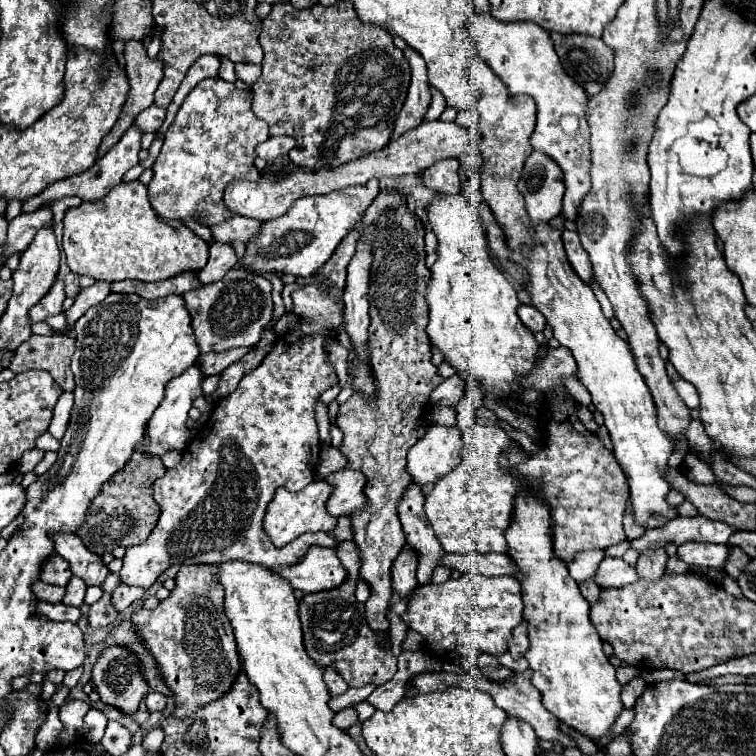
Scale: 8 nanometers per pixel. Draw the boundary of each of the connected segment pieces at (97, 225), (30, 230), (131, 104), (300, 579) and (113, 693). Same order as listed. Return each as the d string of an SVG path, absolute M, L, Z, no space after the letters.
M121 181L103 199L93 203L83 201L79 207L69 207L63 217L63 249L67 255L67 265L73 273L107 281L161 281L183 271L199 271L209 259L209 245L203 239L199 239L189 227L183 227L181 223L169 225L169 221L161 219L153 211L147 199L147 185L141 181Z
M41 205L37 211L33 213L21 213L17 215L11 223L9 223L9 235L7 235L7 247L5 255L9 257L11 253L19 253L25 251L29 247L29 243L33 241L35 233L41 227L49 227L53 223L53 211L49 205Z
M129 39L127 43L125 43L125 51L123 51L123 57L125 57L125 73L127 73L127 79L129 79L129 93L127 93L127 101L125 101L125 105L123 105L123 109L121 109L121 115L117 117L117 121L115 121L115 125L113 125L113 129L105 135L105 139L103 139L103 143L101 143L101 147L99 147L99 155L103 155L103 153L107 153L119 139L121 139L121 135L125 133L125 129L129 129L131 125L133 125L133 121L135 121L135 117L137 117L137 113L139 111L143 111L143 109L147 109L149 105L153 105L153 93L155 93L155 89L159 87L159 83L161 83L161 79L163 79L163 67L165 67L165 63L161 63L161 59L151 59L149 55L147 55L147 49L145 49L145 45L143 45L143 41L137 41L137 39Z
M317 545L309 547L303 559L299 559L297 563L273 567L273 571L303 593L339 587L347 577L347 571L341 567L335 549L325 549Z
M109 645L101 651L99 659L93 665L93 683L97 685L97 691L99 691L99 697L103 703L119 707L125 713L137 711L139 701L149 693L149 683L143 677L141 661L125 645Z

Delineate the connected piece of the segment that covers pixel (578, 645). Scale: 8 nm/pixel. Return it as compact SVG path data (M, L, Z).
M521 493L515 501L515 513L509 529L505 531L507 539L507 555L519 565L521 571L521 589L523 589L523 603L525 611L523 617L529 623L529 639L531 647L525 653L529 667L533 671L533 685L543 695L543 705L565 725L575 729L577 733L589 737L591 741L599 743L601 739L611 735L611 727L615 725L619 713L625 709L621 703L621 683L615 677L615 667L609 663L607 655L603 653L603 641L597 635L591 619L589 619L589 603L579 591L579 585L571 579L567 565L553 555L551 545L551 519L549 509L545 503L537 501L533 495Z

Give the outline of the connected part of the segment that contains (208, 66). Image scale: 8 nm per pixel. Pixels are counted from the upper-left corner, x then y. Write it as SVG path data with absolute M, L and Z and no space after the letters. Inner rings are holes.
M201 55L201 57L199 57L199 59L189 67L189 71L187 71L187 75L185 75L181 87L177 89L177 93L175 93L171 105L167 107L167 119L165 119L165 123L161 125L159 135L165 135L167 127L171 125L175 113L179 111L183 99L191 93L191 89L193 89L199 81L203 81L203 79L207 79L207 77L217 77L219 65L221 65L221 63L219 63L219 57L217 57L217 55Z

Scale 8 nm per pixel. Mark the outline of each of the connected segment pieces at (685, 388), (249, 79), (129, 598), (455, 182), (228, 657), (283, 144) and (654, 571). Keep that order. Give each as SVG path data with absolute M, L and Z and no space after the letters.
M667 361L667 373L669 373L669 379L671 379L673 387L677 389L679 397L685 401L685 405L687 405L689 409L697 409L697 407L699 407L699 395L697 395L695 387L693 387L691 383L687 383L685 379L681 379L681 377L677 375L677 371L675 371L675 367L673 367L669 361Z
M235 63L235 73L237 73L237 79L241 79L241 81L244 81L251 87L259 79L259 75L261 75L261 65Z
M121 583L115 591L113 591L113 605L117 611L125 611L133 601L139 601L145 597L145 589L143 587L129 587L125 583Z
M443 159L441 163L433 163L433 167L427 167L423 173L423 183L431 187L433 191L441 193L457 193L459 191L459 159Z
M181 565L175 577L175 589L153 611L139 609L133 613L133 627L141 633L145 645L153 653L165 683L175 693L175 717L195 713L205 703L219 699L233 685L239 673L237 645L233 643L233 627L225 619L225 591L217 583L215 565Z
M269 137L265 143L261 143L255 151L261 159L265 161L273 161L277 157L283 157L287 155L291 149L293 149L295 141L291 137Z
M655 549L655 551L645 551L641 553L635 569L639 579L645 581L657 581L665 573L665 563L667 563L667 553L665 549Z

